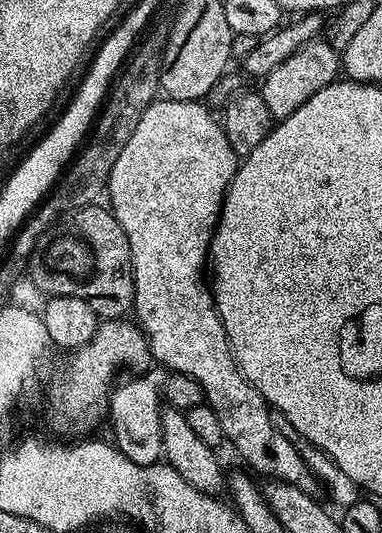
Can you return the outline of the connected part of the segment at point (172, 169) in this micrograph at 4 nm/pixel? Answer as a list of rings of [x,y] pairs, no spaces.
[[[162,97],[153,101],[142,114],[139,124],[131,132],[131,138],[123,145],[111,168],[107,199],[113,214],[119,220],[129,245],[129,259],[133,269],[133,308],[135,321],[149,342],[152,361],[158,367],[174,374],[186,374],[199,384],[205,393],[205,402],[219,416],[223,424],[225,442],[241,453],[250,471],[266,474],[266,479],[286,482],[300,490],[312,491],[315,479],[303,464],[299,452],[271,424],[271,409],[265,397],[247,381],[233,359],[225,329],[217,306],[213,303],[213,292],[207,281],[207,259],[209,244],[221,218],[221,205],[229,191],[231,180],[237,174],[239,157],[232,150],[222,123],[200,101],[180,102]]]

